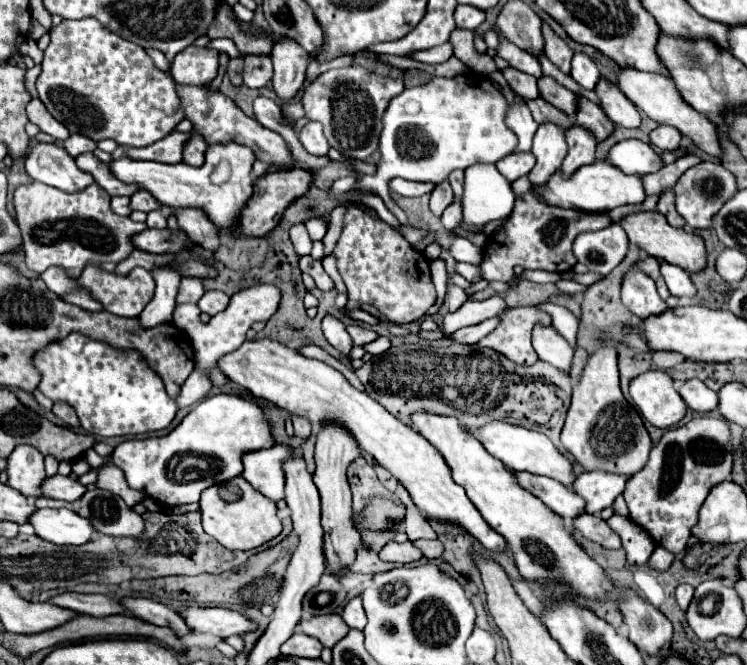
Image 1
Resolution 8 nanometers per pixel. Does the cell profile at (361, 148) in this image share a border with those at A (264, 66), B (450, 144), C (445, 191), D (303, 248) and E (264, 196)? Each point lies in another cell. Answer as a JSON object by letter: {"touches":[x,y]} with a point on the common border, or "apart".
{"A":"apart","B":{"touches":[383,117]},"C":"apart","D":"apart","E":"apart"}

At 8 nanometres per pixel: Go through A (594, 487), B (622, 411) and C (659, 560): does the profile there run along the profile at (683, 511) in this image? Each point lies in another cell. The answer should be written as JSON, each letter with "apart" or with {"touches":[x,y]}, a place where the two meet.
{"A":{"touches":[624,487]},"B":{"touches":[644,464]},"C":{"touches":[666,549]}}

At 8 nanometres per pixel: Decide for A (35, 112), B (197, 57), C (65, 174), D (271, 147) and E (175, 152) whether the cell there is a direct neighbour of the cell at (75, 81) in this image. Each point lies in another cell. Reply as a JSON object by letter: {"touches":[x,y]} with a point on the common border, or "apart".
{"A":{"touches":[53,116]},"B":{"touches":[171,76]},"C":"apart","D":{"touches":[179,101]},"E":{"touches":[149,144]}}

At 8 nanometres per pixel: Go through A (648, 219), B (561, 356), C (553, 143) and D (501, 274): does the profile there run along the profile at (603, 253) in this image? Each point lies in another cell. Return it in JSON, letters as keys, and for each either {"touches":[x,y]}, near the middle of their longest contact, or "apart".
{"A":{"touches":[625,233]},"B":"apart","C":"apart","D":{"touches":[584,232]}}

